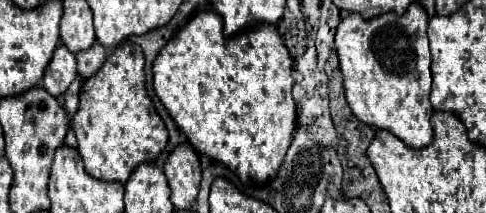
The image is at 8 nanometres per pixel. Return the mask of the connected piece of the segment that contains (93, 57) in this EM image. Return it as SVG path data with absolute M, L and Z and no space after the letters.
M95 42L91 46L91 50L79 52L77 54L77 74L79 74L79 78L83 78L83 80L91 78L103 66L103 62L105 62L105 48L99 42Z

